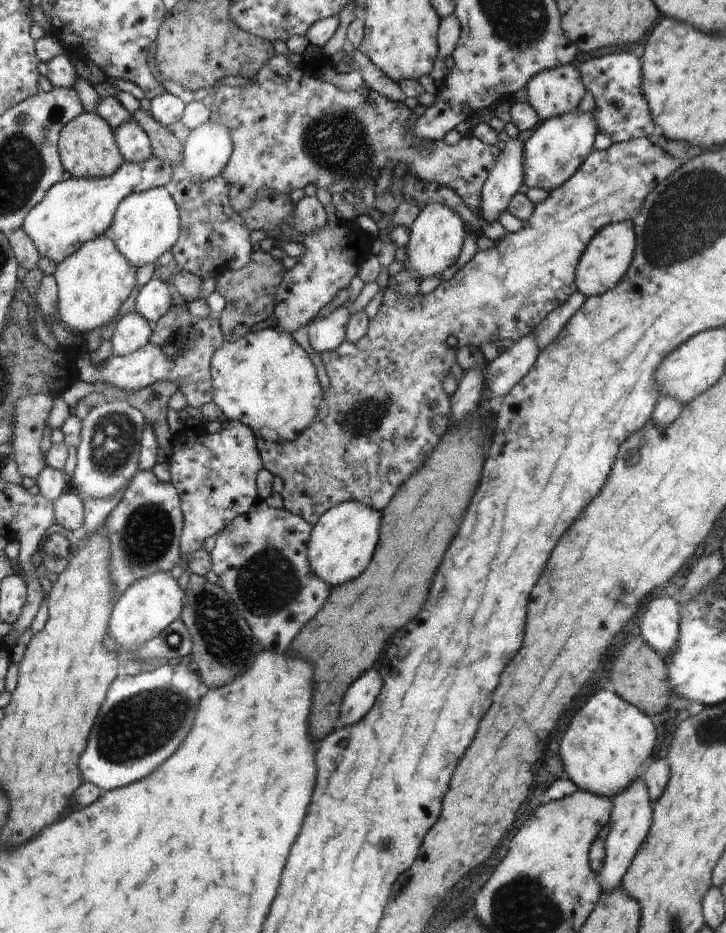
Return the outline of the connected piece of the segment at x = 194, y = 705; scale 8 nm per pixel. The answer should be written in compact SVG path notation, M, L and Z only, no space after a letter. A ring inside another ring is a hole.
M189 661L136 675L120 673L108 688L82 754L82 776L105 791L126 787L154 772L190 732L201 698L201 678Z

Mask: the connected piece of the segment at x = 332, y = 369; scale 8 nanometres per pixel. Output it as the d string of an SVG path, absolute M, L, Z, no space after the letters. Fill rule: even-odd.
M657 131L650 136L634 137L629 141L616 144L613 142L610 148L604 151L591 151L585 162L581 164L580 170L568 182L560 187L556 187L549 192L545 200L535 204L529 220L523 224L523 228L520 231L515 233L508 232L506 238L498 240L497 246L484 252L475 253L473 258L462 269L457 270L448 282L440 281L440 284L433 291L428 292L428 294L418 292L414 297L410 298L401 298L398 292L386 286L383 289L381 306L374 315L374 318L369 321L366 334L358 342L354 343L346 340L333 351L321 354L322 364L324 364L326 374L330 380L330 389L326 398L322 399L317 418L313 420L313 423L305 431L301 432L296 441L275 443L274 441L265 441L263 438L256 437L257 448L260 450L265 468L274 476L279 476L283 480L283 490L281 491L284 503L283 508L306 519L311 525L315 525L326 511L344 501L358 501L380 512L388 507L400 486L410 478L410 474L418 472L424 466L424 460L432 454L432 450L436 448L440 436L444 435L448 430L452 414L452 396L446 394L446 391L443 389L443 382L451 374L450 368L457 363L457 352L466 346L479 348L483 342L497 343L497 341L503 338L517 341L526 335L530 335L534 328L538 326L538 323L548 316L549 312L556 310L558 306L564 304L570 298L570 295L577 290L576 272L578 264L580 264L580 258L597 232L604 229L610 223L619 223L630 219L639 202L642 202L654 190L657 184L668 178L671 172L674 172L680 165L684 164L687 147L688 145L684 144L684 142L667 139Z

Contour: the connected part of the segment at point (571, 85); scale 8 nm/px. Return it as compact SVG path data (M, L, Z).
M560 65L529 80L528 103L544 122L576 109L586 94L584 85L582 80L578 84L578 70L574 66Z

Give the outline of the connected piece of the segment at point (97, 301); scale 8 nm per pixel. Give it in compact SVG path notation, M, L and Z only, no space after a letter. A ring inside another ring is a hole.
M108 232L78 246L73 255L57 264L53 275L60 293L59 318L68 329L82 334L100 328L114 318L116 308L120 310L136 288L136 266L122 254Z

